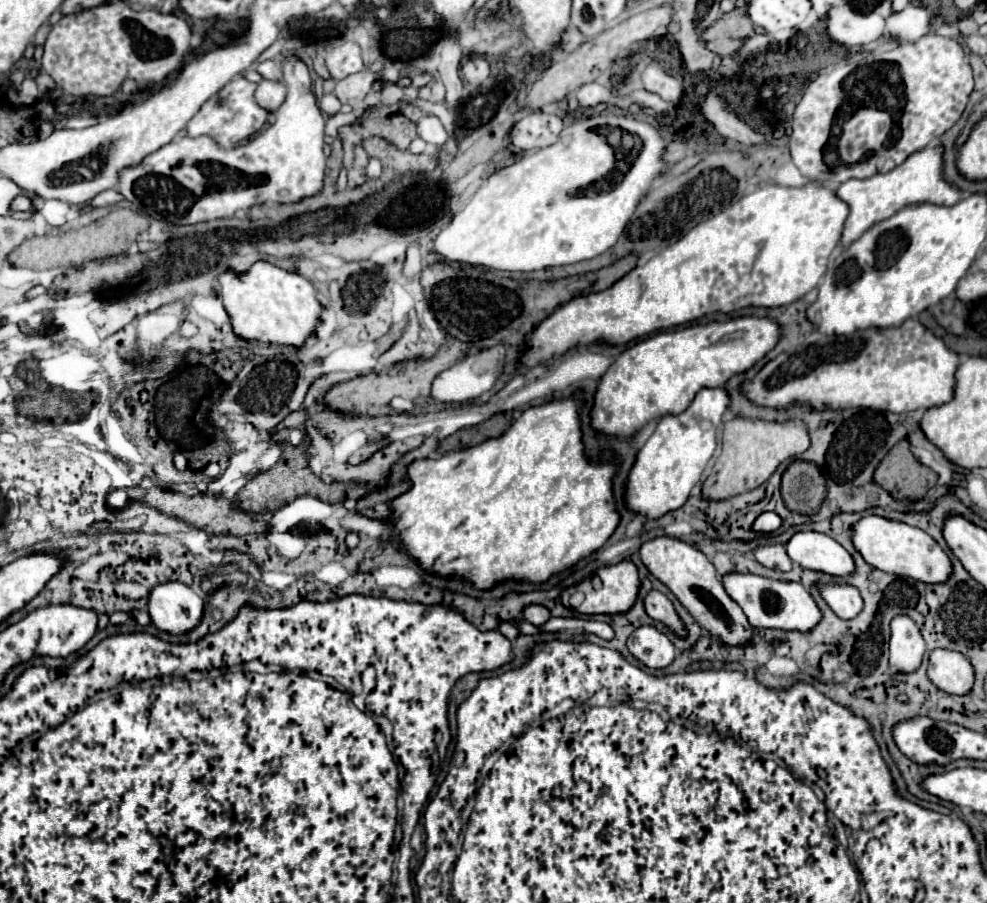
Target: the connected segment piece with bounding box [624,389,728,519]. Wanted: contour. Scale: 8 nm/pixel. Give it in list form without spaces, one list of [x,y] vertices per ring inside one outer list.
[[[700,389],[684,413],[666,415],[658,421],[656,431],[636,453],[628,473],[624,503],[632,513],[658,519],[686,503],[690,489],[700,483],[700,475],[714,455],[716,429],[726,407],[728,395],[724,389]]]

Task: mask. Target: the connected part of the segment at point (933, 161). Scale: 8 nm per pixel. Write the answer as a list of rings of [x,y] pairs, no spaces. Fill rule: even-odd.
[[[940,145],[926,147],[912,153],[902,165],[894,167],[888,173],[878,173],[870,179],[844,181],[836,189],[836,197],[850,207],[850,213],[844,223],[840,247],[846,249],[846,245],[854,243],[866,229],[870,229],[870,225],[876,225],[878,221],[892,217],[894,213],[898,213],[898,209],[906,205],[920,205],[922,201],[934,201],[934,205],[954,205],[954,201],[958,201],[960,195],[962,193],[956,187],[942,181],[942,147]]]

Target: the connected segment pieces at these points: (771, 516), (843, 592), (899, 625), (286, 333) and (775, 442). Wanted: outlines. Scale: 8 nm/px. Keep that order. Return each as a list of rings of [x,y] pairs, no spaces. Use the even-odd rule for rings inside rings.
[[[766,511],[756,517],[756,521],[752,523],[750,529],[756,533],[774,533],[780,529],[780,525],[782,525],[782,519],[774,511]]]
[[[820,585],[820,591],[824,601],[840,619],[854,619],[864,607],[858,589],[852,585]]]
[[[894,617],[890,639],[890,673],[912,673],[920,667],[924,657],[924,639],[918,625],[906,617]]]
[[[266,261],[254,263],[242,277],[224,273],[218,277],[218,283],[222,289],[224,307],[234,325],[234,333],[246,341],[292,345],[300,349],[304,341],[314,335],[320,323],[322,303],[316,299],[314,285],[308,279],[292,275]]]
[[[730,419],[722,427],[722,447],[714,461],[710,479],[702,483],[702,497],[708,501],[724,501],[726,497],[736,497],[740,493],[760,487],[776,467],[788,457],[800,455],[810,447],[810,437],[806,425],[800,421],[770,423],[752,419]]]

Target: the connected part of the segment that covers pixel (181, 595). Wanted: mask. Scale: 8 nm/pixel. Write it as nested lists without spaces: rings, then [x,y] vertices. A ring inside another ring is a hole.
[[[170,581],[150,591],[148,613],[160,631],[182,635],[192,631],[198,621],[202,621],[204,599],[198,597],[192,587]]]

